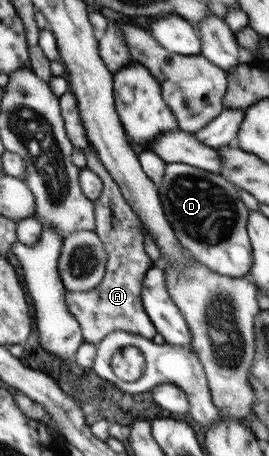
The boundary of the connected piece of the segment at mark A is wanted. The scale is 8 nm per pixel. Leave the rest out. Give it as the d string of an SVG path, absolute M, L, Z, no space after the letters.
M69 89L60 97L60 110L68 138L75 148L85 152L86 168L93 171L104 186L101 197L94 202L94 231L108 255L105 275L97 287L89 291L66 291L67 311L79 322L84 341L89 343L97 345L105 335L117 330L128 331L152 340L158 331L144 311L141 292L145 274L155 263L145 252L141 221L125 202L117 183L105 170L95 151L90 150L91 144L80 118L76 97Z

